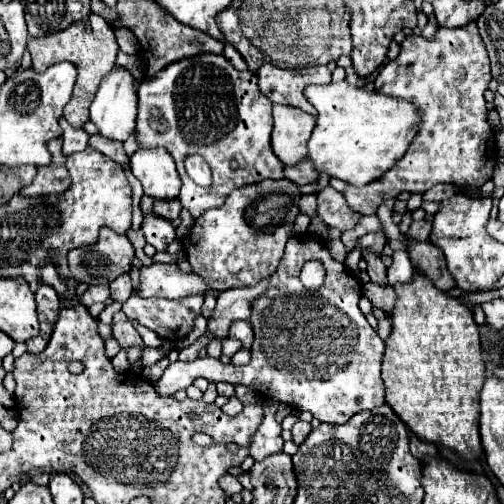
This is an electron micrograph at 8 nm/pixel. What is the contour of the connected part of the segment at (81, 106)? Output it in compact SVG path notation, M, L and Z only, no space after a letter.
M99 18L99 34L95 34L91 30L91 26L87 28L85 22L73 22L67 30L59 30L47 36L39 36L39 38L31 38L27 42L27 50L31 54L33 60L33 70L35 72L43 72L53 64L59 62L71 62L77 66L79 76L73 88L73 96L69 100L69 104L65 106L63 116L67 118L67 122L75 128L81 128L87 120L89 120L89 104L95 98L95 92L99 88L99 82L115 68L115 56L117 56L117 42L113 36L113 30L109 28L109 24Z

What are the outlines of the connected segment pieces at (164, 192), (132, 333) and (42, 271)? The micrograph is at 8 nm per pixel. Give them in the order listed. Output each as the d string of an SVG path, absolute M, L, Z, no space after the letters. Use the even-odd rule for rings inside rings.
M139 148L131 156L129 164L131 164L131 172L135 174L135 178L143 184L145 194L149 194L151 198L177 198L181 182L179 182L173 156L165 148Z
M121 322L113 326L113 338L121 344L121 348L131 348L131 346L143 346L141 336L129 322Z
M43 262L39 266L39 280L41 282L47 282L49 286L53 286L57 290L57 294L63 294L65 292L65 284L61 282L61 278L57 276L55 272L55 266L51 262Z

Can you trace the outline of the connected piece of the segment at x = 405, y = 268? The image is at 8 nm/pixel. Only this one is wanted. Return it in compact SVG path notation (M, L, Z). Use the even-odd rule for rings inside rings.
M395 250L393 252L393 264L387 270L387 279L391 286L407 284L413 280L413 264L407 256L407 250Z

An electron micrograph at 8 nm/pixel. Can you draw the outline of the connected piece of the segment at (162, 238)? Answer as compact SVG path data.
M145 214L141 230L145 234L145 240L157 248L157 252L163 252L167 244L175 238L175 228L167 218L161 218L157 214Z

